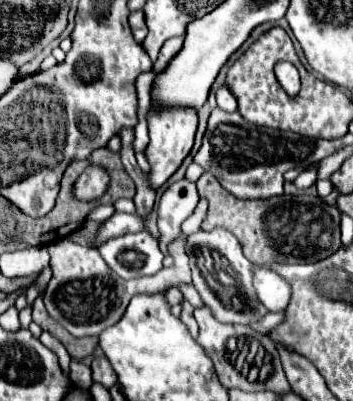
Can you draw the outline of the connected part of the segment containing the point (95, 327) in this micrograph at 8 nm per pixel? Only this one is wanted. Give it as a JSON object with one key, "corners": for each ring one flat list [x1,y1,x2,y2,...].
{"corners":[[185,237,173,241,168,246,170,257,174,259,172,267,162,269,154,277,140,277,140,279,120,279,112,273,112,269,104,263,100,253,96,249,86,249,70,239,60,239,56,243,48,245,50,253,50,267,52,267,52,279,44,291,44,305,52,319,56,319,62,327,66,327,68,333,74,337,92,337,100,335,110,325,118,323,122,313,126,311,128,301,136,293,158,293,168,287,178,285,192,285,190,279,189,257,185,252]]}

